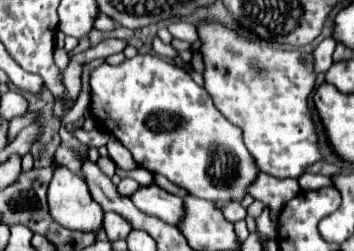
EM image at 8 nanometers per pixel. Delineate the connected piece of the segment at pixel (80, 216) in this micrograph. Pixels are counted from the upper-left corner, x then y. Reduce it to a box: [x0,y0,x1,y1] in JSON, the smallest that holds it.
[48,167,104,235]

